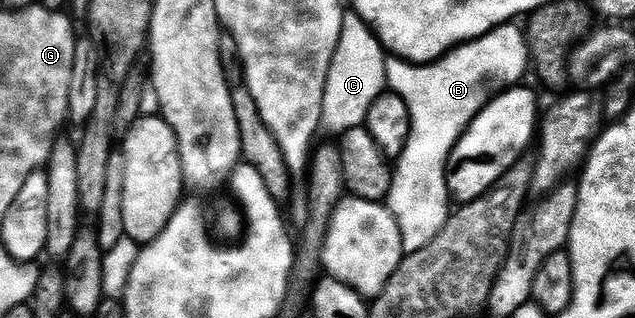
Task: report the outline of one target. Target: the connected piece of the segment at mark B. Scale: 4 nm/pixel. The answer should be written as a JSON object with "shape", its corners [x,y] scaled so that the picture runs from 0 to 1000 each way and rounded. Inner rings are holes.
{"shape":[[[811,75],[786,82],[743,132],[731,132],[685,195],[655,201],[611,179],[614,292],[638,314],[647,368],[647,425],[633,491],[620,513],[616,597],[606,626],[609,657],[631,717],[636,802],[671,786],[709,689],[713,626],[704,607],[704,509],[717,456],[767,330],[767,283],[791,289],[816,274],[828,233],[833,233],[830,110]]]}

